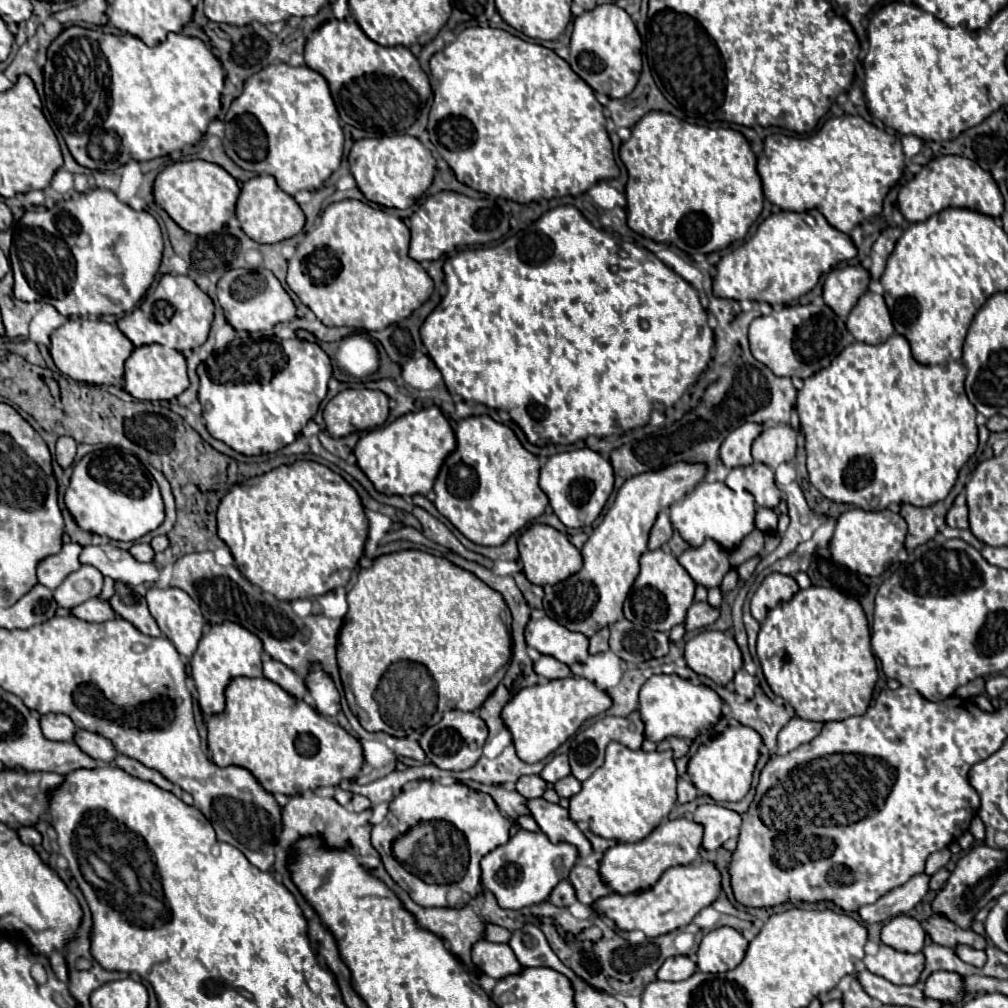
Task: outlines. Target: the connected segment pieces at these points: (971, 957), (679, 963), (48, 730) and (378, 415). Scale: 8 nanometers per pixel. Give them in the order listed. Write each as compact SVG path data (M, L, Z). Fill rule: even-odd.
M958 946L956 952L958 952L958 956L960 956L964 962L968 962L968 964L972 964L972 966L976 966L976 968L982 968L982 966L986 964L986 952L984 952L984 950L972 950L972 948L968 948L968 946Z
M674 956L668 958L660 970L658 970L658 980L670 980L670 982L678 982L678 980L686 980L696 972L696 964L688 958L688 956Z
M44 714L40 718L40 726L48 740L68 742L68 740L74 740L74 734L76 734L74 722L64 714Z
M348 388L336 394L324 408L326 432L342 438L352 432L378 428L388 418L388 396L380 390Z

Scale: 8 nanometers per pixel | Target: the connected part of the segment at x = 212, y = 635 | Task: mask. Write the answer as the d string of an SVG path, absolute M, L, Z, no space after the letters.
M224 622L218 626L210 626L210 630L202 636L190 666L192 666L192 678L196 682L198 690L198 704L206 716L220 714L226 708L226 688L230 680L238 676L262 676L262 642L258 636L250 634L248 630L242 630L242 626L234 622Z

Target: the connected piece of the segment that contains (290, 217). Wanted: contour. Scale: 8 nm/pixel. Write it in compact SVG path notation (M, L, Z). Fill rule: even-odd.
M268 174L254 176L242 184L242 192L236 204L236 218L244 234L258 244L274 244L292 238L304 228L304 212L300 210L296 200L290 194L286 194Z

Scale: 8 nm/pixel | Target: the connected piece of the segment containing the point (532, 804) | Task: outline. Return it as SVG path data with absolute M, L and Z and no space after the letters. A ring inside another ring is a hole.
M532 798L526 802L530 816L536 820L540 830L550 838L550 842L570 842L578 846L580 858L592 854L592 846L588 838L580 832L576 822L570 818L568 810L558 804L550 804L544 798Z

